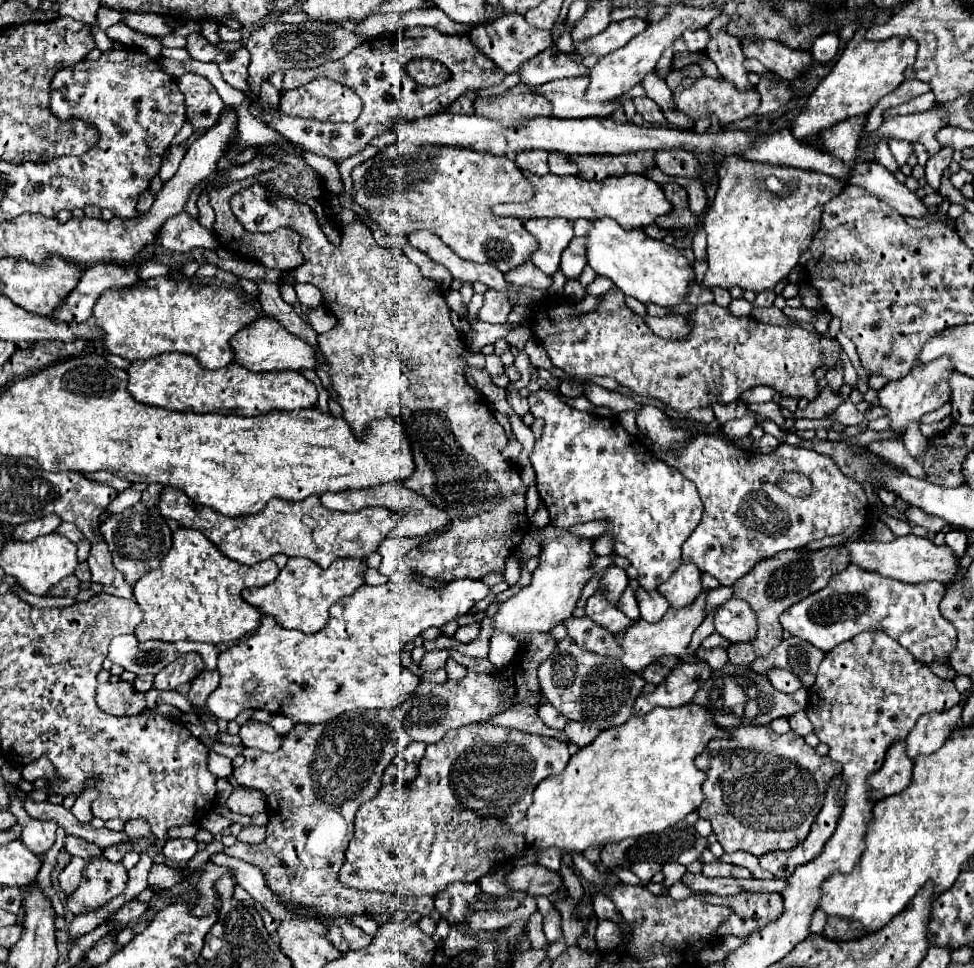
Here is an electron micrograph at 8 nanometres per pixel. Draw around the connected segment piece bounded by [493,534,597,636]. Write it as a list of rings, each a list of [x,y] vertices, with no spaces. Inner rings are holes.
[[[565,534],[547,540],[541,548],[539,566],[533,572],[533,582],[499,606],[499,612],[493,616],[495,630],[507,632],[511,636],[515,636],[517,632],[549,632],[551,628],[567,620],[577,606],[583,586],[593,576],[593,572],[587,570],[591,568],[591,562],[595,558],[597,554],[593,552],[593,538],[587,540],[575,534]]]

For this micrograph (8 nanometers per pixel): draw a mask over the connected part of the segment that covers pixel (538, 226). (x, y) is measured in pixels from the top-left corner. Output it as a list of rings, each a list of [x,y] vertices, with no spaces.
[[[564,218],[530,219],[525,228],[539,242],[539,250],[531,256],[531,262],[547,276],[553,276],[559,268],[561,252],[573,238],[573,222]]]

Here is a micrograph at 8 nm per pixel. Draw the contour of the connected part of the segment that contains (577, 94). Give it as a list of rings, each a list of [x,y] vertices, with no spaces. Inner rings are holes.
[[[587,76],[579,78],[561,78],[547,82],[537,88],[553,104],[553,116],[557,118],[597,118],[611,116],[617,108],[623,108],[623,96],[617,102],[585,102],[583,94],[589,86]]]

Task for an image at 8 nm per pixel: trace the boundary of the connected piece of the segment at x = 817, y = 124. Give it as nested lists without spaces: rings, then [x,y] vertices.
[[[857,28],[855,36],[847,42],[841,58],[833,70],[823,78],[815,92],[807,100],[807,110],[793,118],[793,136],[797,140],[807,140],[817,136],[821,130],[835,126],[845,118],[857,114],[867,114],[885,94],[899,88],[905,80],[903,72],[915,62],[917,42],[913,38],[887,38],[881,42],[871,42],[865,38],[865,30]]]

